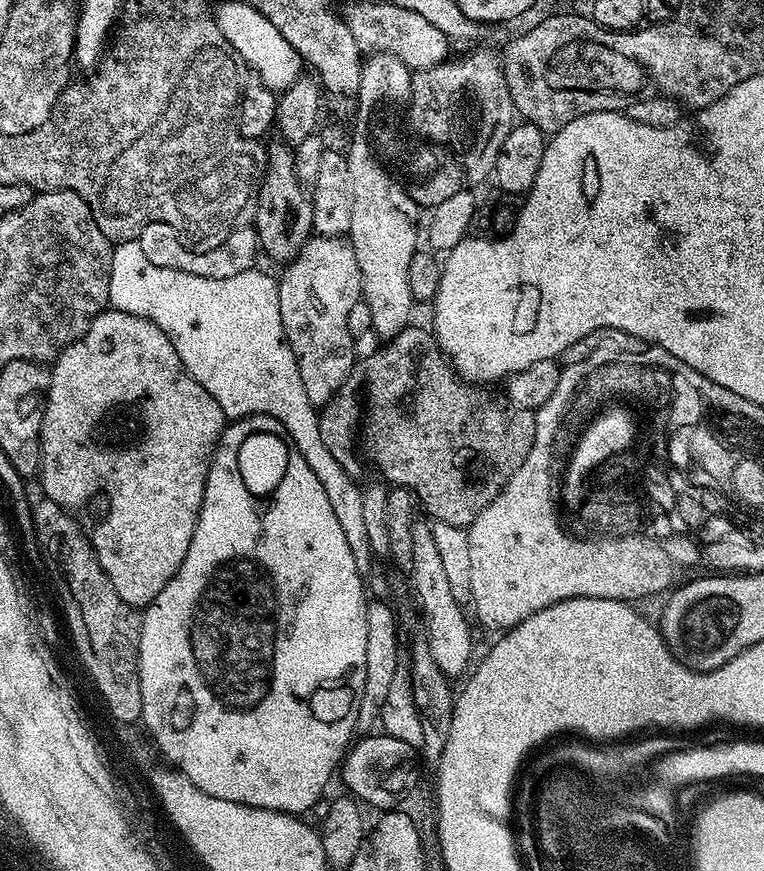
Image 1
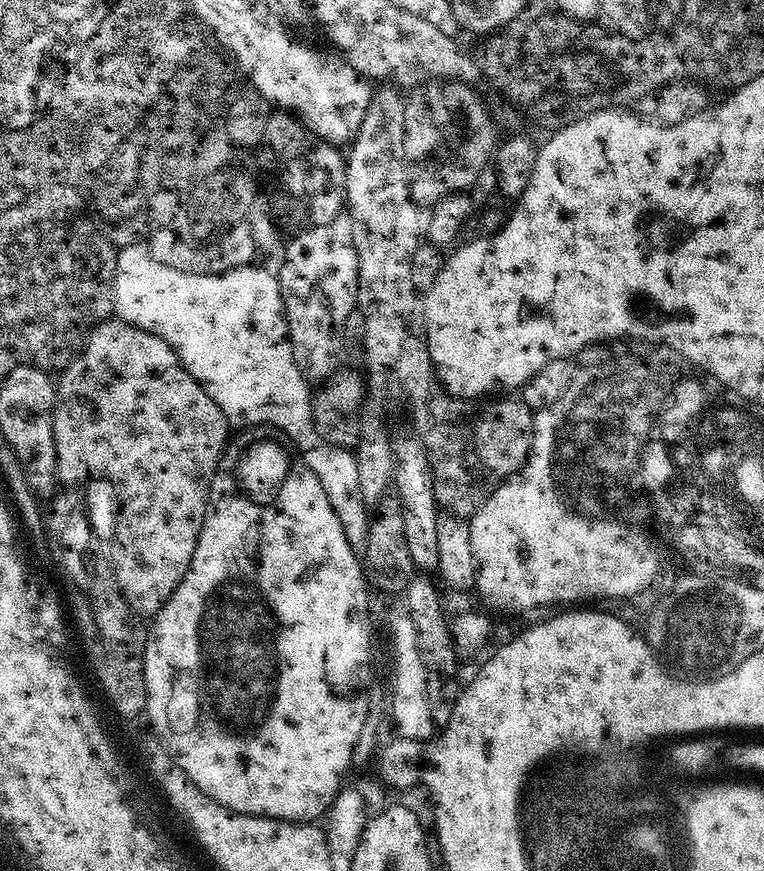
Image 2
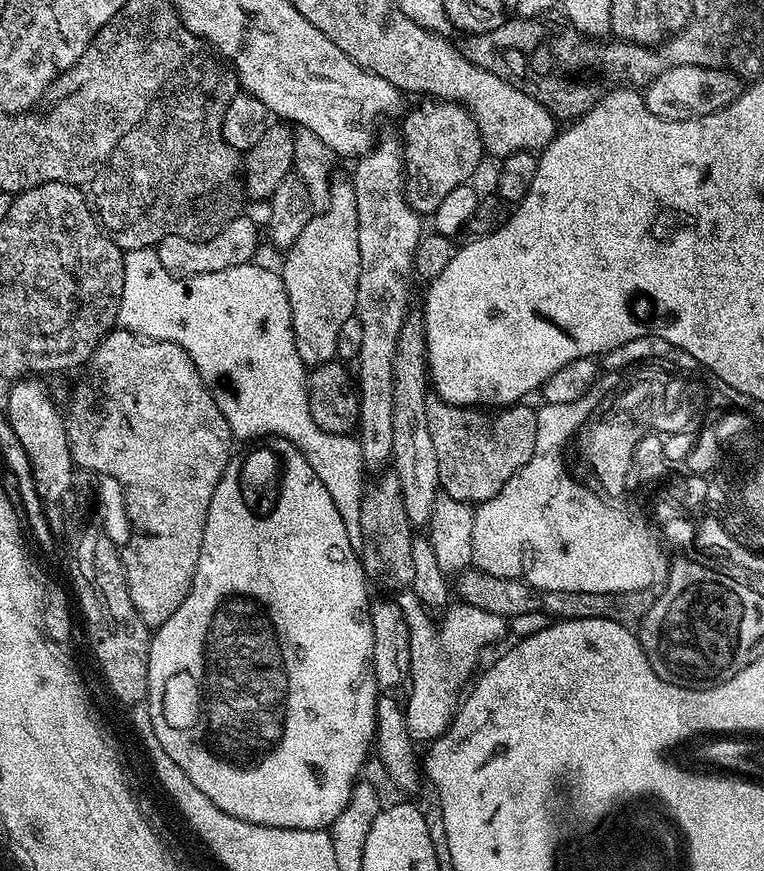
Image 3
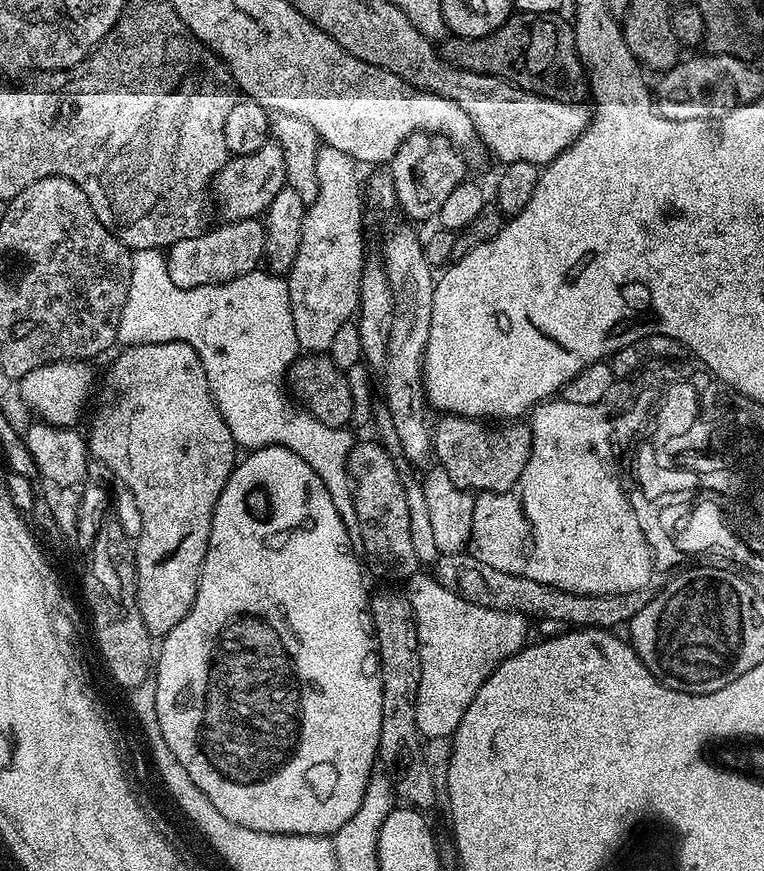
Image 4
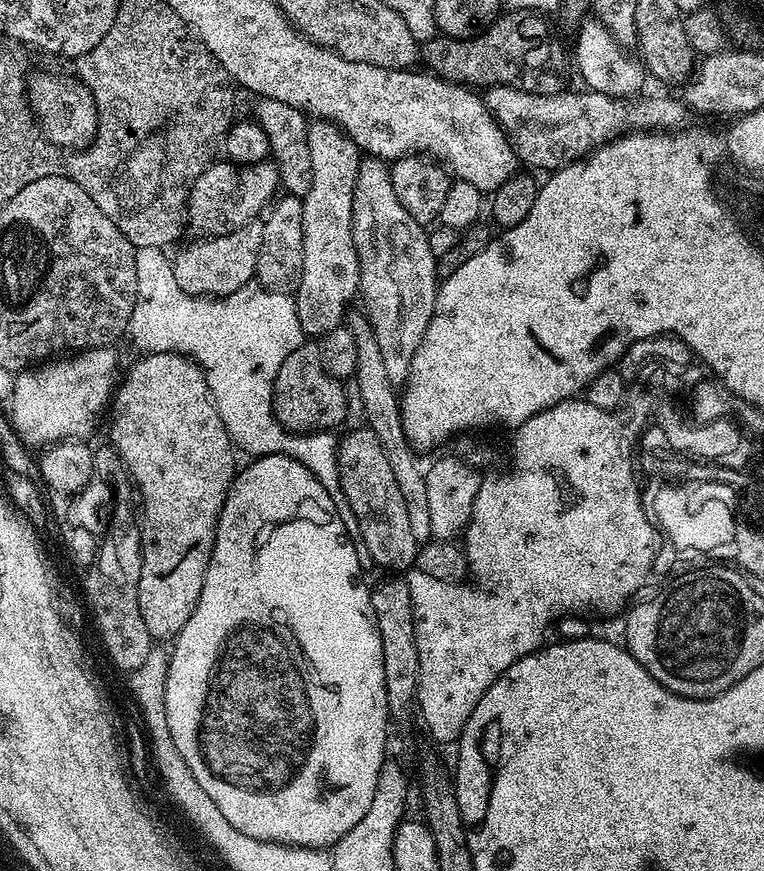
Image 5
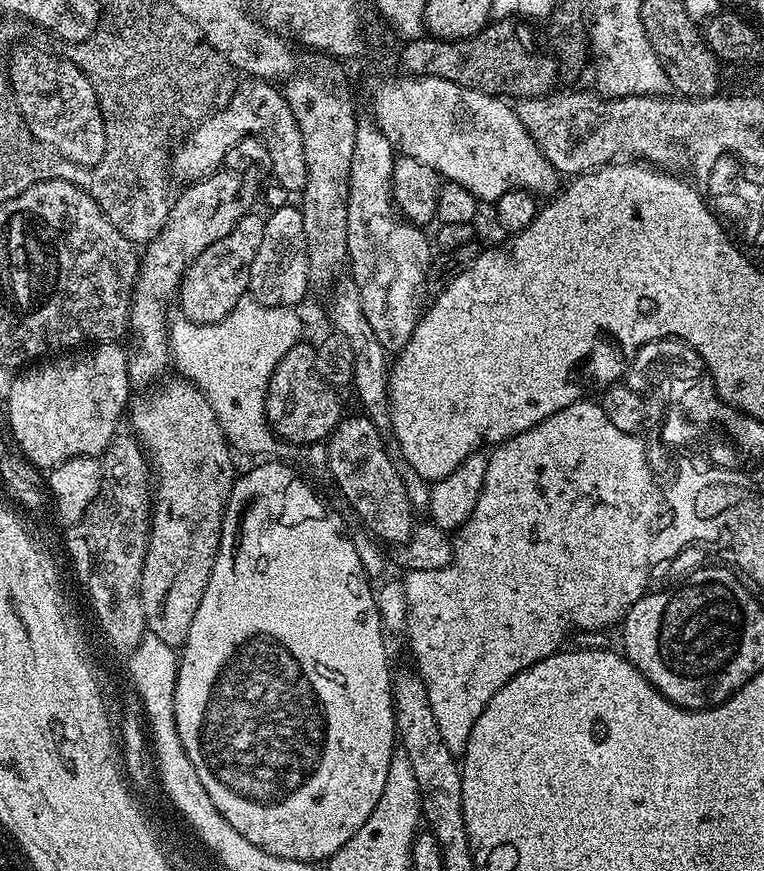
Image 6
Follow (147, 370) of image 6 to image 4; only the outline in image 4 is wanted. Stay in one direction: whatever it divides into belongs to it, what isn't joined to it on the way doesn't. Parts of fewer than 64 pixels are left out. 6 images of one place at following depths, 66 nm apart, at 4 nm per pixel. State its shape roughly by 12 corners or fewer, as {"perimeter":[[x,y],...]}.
{"perimeter":[[269,142],[229,158],[210,196],[225,221],[263,217],[287,183]]}

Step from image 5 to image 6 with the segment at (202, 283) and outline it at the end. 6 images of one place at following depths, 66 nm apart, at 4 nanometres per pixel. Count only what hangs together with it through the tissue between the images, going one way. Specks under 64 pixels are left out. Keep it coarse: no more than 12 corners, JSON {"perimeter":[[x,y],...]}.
{"perimeter":[[249,214],[198,261],[179,297],[193,324],[245,299],[265,217]]}

